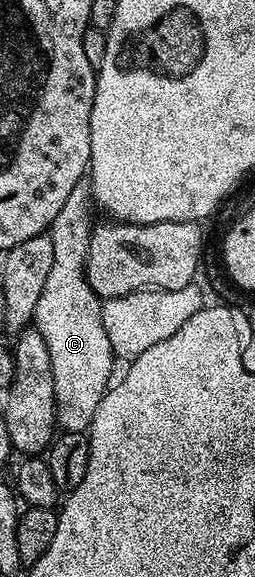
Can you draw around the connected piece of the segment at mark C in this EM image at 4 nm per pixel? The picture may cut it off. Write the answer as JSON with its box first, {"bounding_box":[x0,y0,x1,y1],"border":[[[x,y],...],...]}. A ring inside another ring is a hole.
{"bounding_box":[32,180,114,434],"border":[[[82,180],[59,208],[47,233],[55,248],[55,261],[47,275],[39,304],[35,304],[32,325],[47,340],[47,352],[51,352],[51,372],[55,372],[55,396],[57,397],[57,426],[70,434],[88,431],[93,422],[95,408],[103,400],[114,377],[113,349],[107,340],[107,331],[101,319],[102,299],[91,288],[85,275],[85,257],[89,247],[89,206],[91,186]]]}

